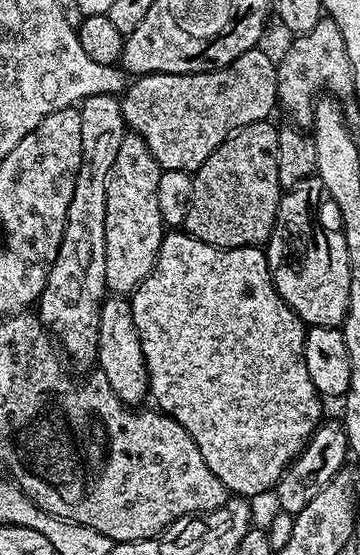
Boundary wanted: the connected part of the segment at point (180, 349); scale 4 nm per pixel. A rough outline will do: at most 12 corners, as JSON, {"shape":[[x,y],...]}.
{"shape":[[165,232],[151,400],[253,499],[322,424],[263,248]]}

